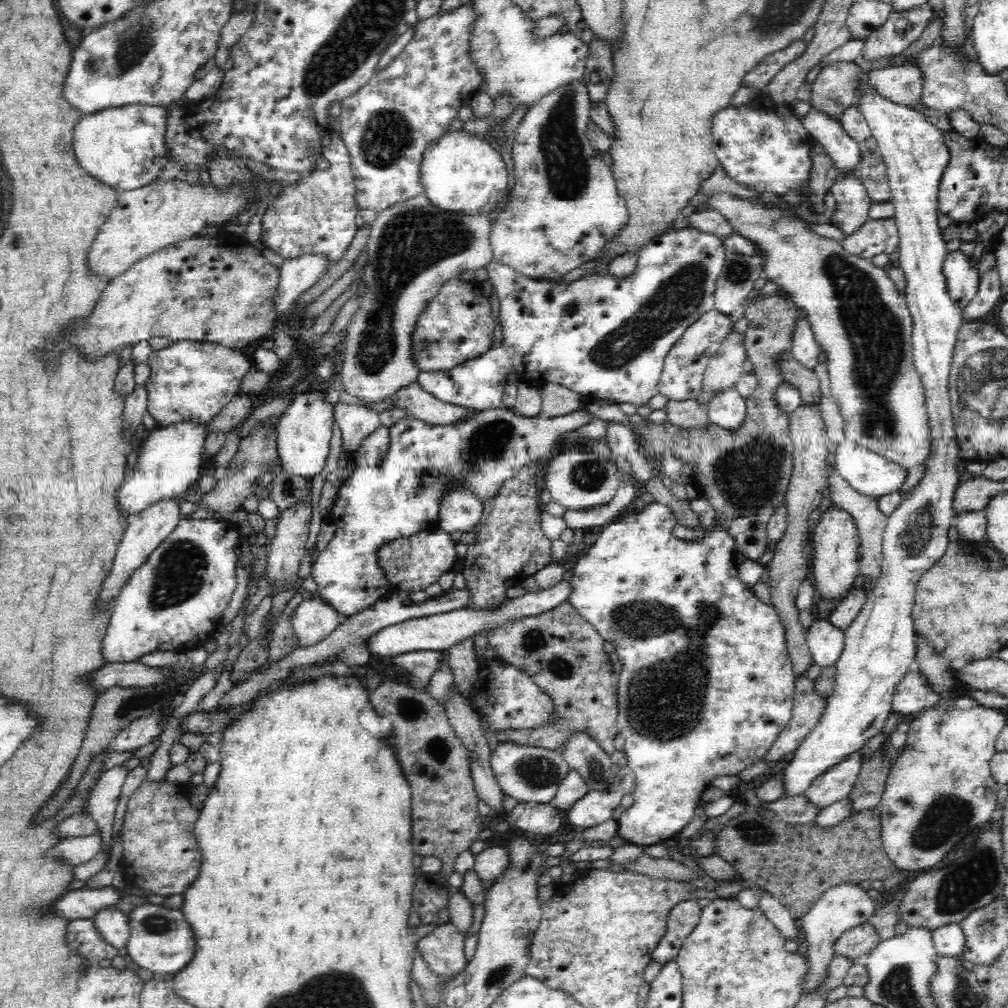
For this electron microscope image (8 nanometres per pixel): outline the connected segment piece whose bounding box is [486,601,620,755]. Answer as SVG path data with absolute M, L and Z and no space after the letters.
M564 601L538 616L516 619L488 631L486 636L498 658L530 676L553 700L555 709L548 726L496 730L500 743L512 741L522 747L541 747L561 753L574 733L586 733L609 755L615 752L613 743L620 733L617 726L618 676L612 674L608 655L602 649L604 639L570 603Z

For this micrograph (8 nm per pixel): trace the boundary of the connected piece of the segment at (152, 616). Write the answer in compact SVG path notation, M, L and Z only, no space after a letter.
M180 519L170 536L131 574L119 597L113 602L106 638L102 638L102 659L106 663L134 662L143 654L158 650L158 646L164 642L172 644L175 650L201 646L204 637L215 632L214 626L220 624L220 618L234 594L235 570L240 565L235 550L240 536L229 521Z

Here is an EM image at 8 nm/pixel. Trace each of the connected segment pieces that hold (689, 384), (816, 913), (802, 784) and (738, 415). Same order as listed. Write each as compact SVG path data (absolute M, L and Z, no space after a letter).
M716 309L703 314L694 324L691 324L681 340L666 355L661 377L658 382L658 393L673 401L696 399L702 387L703 374L709 360L718 352L726 338L734 332L734 320L737 315L728 315Z
M842 883L829 888L802 918L799 919L799 932L802 937L804 958L806 960L806 973L802 976L801 995L811 995L821 982L829 975L830 962L836 958L836 941L847 931L859 924L862 924L870 918L874 910L874 903L868 897L868 891L858 887L858 883Z
M865 78L857 88L856 107L865 116L871 136L877 140L878 150L885 162L887 181L891 190L891 204L894 208L893 220L899 235L900 267L904 271L906 286L904 289L906 304L912 316L913 336L912 352L913 363L920 375L924 394L926 412L928 415L928 428L930 433L930 450L924 462L924 475L918 485L905 496L900 506L887 516L883 532L883 559L881 573L875 580L873 588L867 594L866 602L858 616L845 630L845 645L839 659L835 664L835 688L829 696L826 707L818 725L810 731L806 739L794 752L794 758L783 769L782 797L805 796L806 789L823 772L832 768L854 752L860 752L866 742L881 734L882 728L892 713L891 705L896 686L911 669L915 668L916 636L914 622L911 617L914 602L915 588L929 568L932 568L946 552L952 531L952 520L955 516L953 500L955 490L962 484L962 471L959 465L964 461L955 436L953 415L951 414L951 400L949 395L949 372L958 334L963 326L963 310L951 299L947 291L946 277L942 271L944 260L948 256L947 242L943 239L939 227L939 182L950 160L949 151L945 146L944 131L938 129L928 121L927 117L917 109L906 105L896 104L894 101L874 93Z
M736 388L726 389L709 400L706 413L710 423L735 431L746 418L747 402L742 399Z

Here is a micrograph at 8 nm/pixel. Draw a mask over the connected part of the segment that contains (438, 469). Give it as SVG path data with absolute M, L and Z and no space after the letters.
M503 405L498 406L498 408L490 408L489 410L477 410L474 412L473 416L468 416L464 420L460 420L457 424L428 424L423 420L418 420L414 417L404 416L402 420L398 420L396 424L389 427L389 437L390 444L388 444L388 452L386 456L380 460L376 467L355 467L352 472L340 482L340 486L335 495L333 506L329 512L327 521L334 525L334 536L332 540L328 543L326 550L319 551L318 558L312 563L311 574L313 580L318 585L319 595L321 598L325 599L332 607L334 607L340 615L347 617L353 614L362 612L367 608L370 608L372 604L376 603L377 600L382 599L382 596L392 593L392 587L390 583L386 581L382 569L376 566L376 557L374 557L374 550L380 546L380 544L388 544L390 540L396 540L396 538L408 538L413 534L418 534L423 530L436 530L438 527L439 519L439 504L441 503L442 496L445 496L448 489L452 484L457 484L457 488L468 489L472 491L478 500L483 504L487 500L492 500L497 492L501 489L504 481L512 480L516 474L520 472L519 468L525 466L528 461L538 460L542 457L551 456L550 449L564 432L570 432L570 430L576 430L576 428L581 428L584 424L588 424L590 420L593 419L593 415L586 413L586 411L576 411L564 416L547 416L544 413L538 414L535 417L524 417L520 415L515 409L504 407Z

